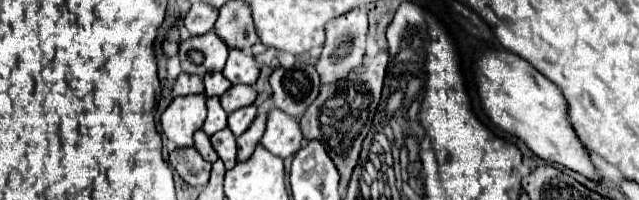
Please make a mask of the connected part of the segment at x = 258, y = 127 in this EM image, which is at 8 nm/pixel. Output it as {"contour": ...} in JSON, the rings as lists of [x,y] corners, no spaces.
{"contour":[[[258,114],[252,126],[242,136],[238,136],[238,162],[246,162],[246,158],[250,158],[250,154],[254,152],[256,144],[264,134],[264,128],[266,128],[266,114]]]}

